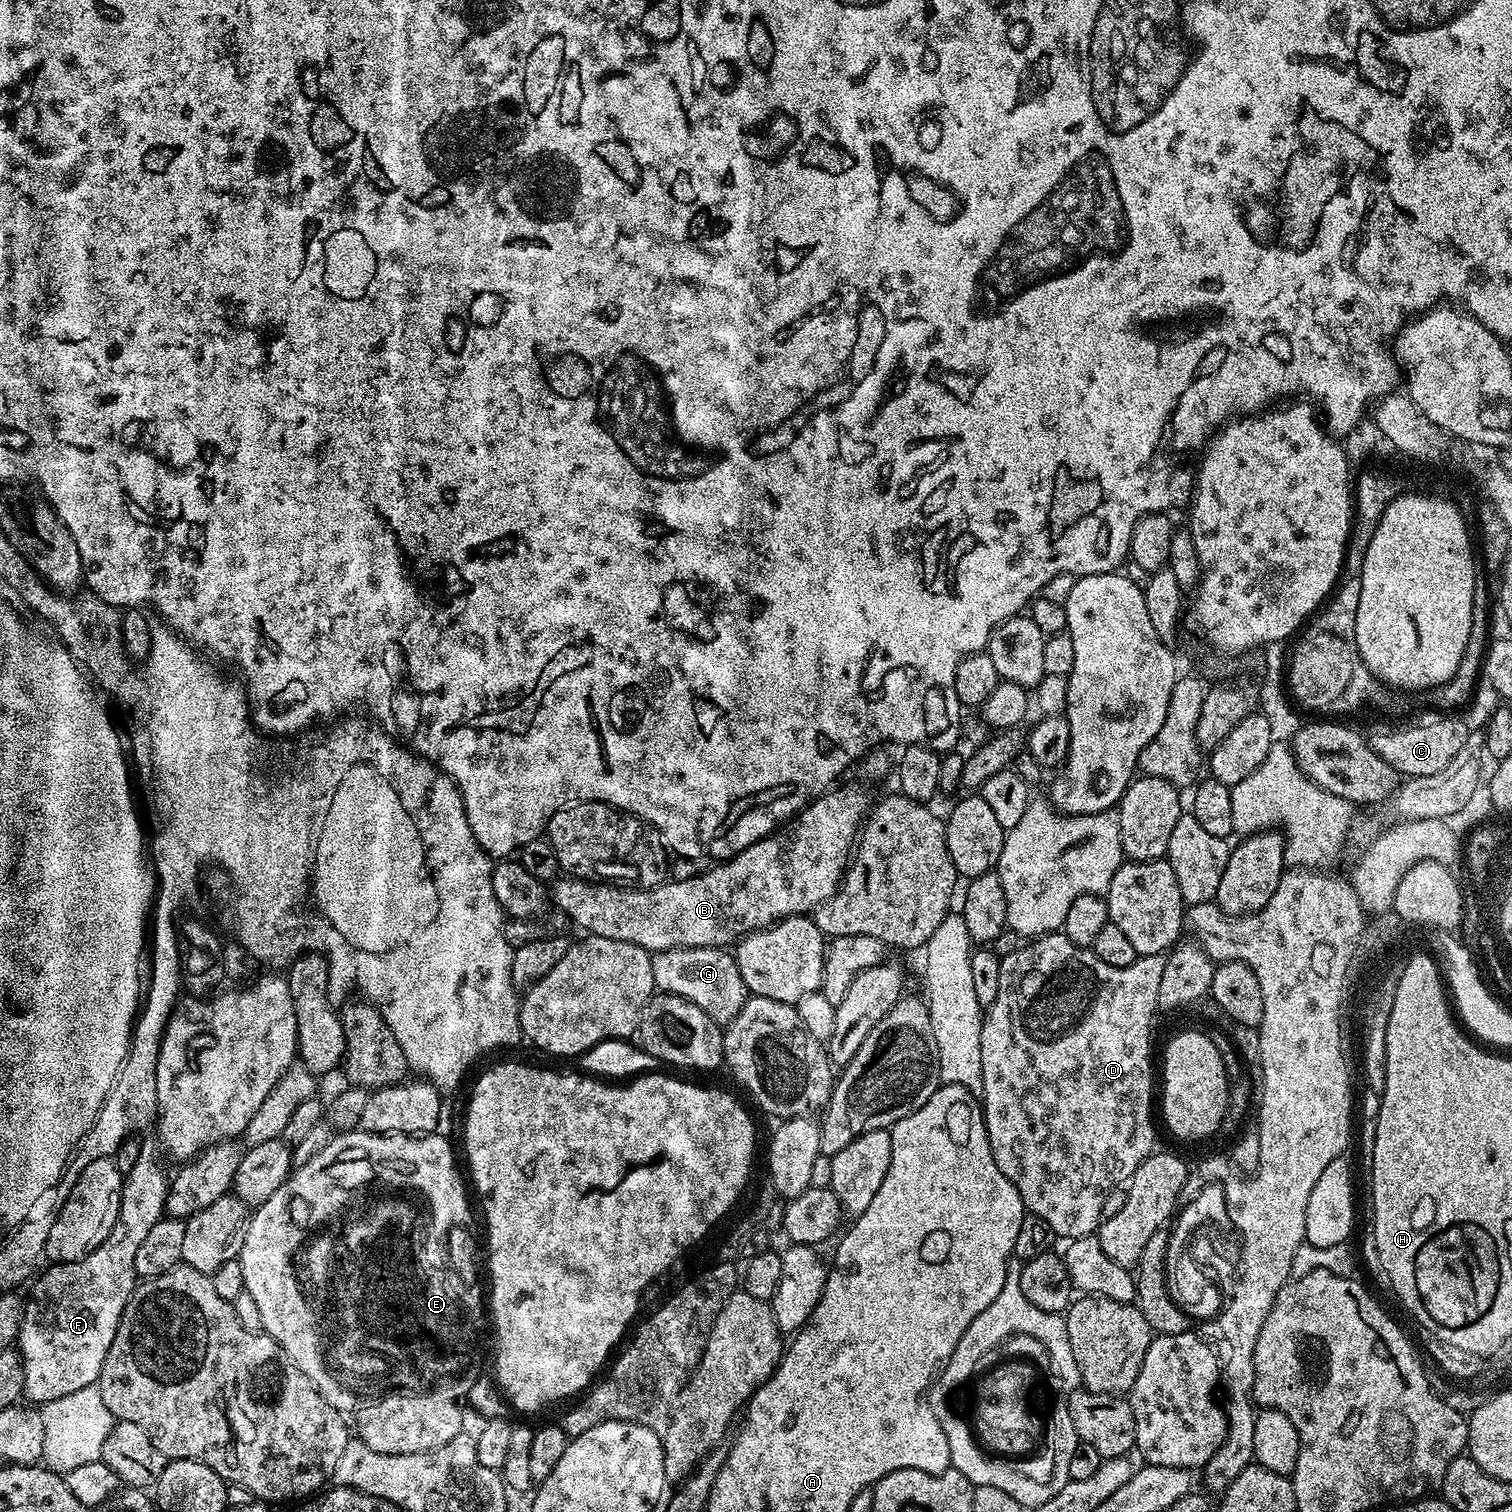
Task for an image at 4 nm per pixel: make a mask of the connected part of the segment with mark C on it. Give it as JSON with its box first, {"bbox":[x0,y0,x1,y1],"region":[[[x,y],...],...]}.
{"bbox":[1366,710,1470,778],"region":[[[1431,710],[1432,712],[1424,712],[1421,714],[1420,717],[1417,718],[1416,721],[1413,722],[1413,724],[1400,724],[1395,728],[1395,723],[1392,722],[1384,722],[1388,724],[1376,724],[1372,728],[1372,733],[1367,733],[1366,739],[1368,742],[1368,745],[1372,747],[1373,750],[1378,754],[1378,758],[1382,758],[1382,762],[1390,762],[1390,766],[1394,766],[1394,770],[1404,778],[1410,777],[1410,776],[1425,776],[1426,774],[1438,774],[1438,770],[1446,770],[1446,766],[1448,763],[1450,763],[1450,758],[1454,758],[1454,754],[1458,754],[1458,750],[1462,750],[1462,746],[1466,743],[1468,740],[1468,737],[1470,735],[1470,728],[1467,728],[1466,725],[1463,724],[1462,721],[1459,720],[1459,715],[1456,714],[1449,714],[1443,710]]]}

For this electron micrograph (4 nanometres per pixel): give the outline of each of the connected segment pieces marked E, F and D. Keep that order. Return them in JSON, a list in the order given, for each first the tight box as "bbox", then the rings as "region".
[{"bbox":[239,1130,484,1414],"region":[[[353,1130],[351,1132],[342,1132],[333,1135],[328,1145],[319,1150],[314,1158],[310,1159],[304,1166],[293,1169],[286,1178],[286,1182],[282,1182],[282,1186],[278,1186],[278,1190],[274,1190],[274,1194],[270,1194],[270,1198],[266,1198],[266,1202],[255,1205],[254,1211],[251,1213],[248,1229],[246,1230],[246,1242],[242,1242],[242,1250],[239,1254],[239,1262],[242,1266],[242,1278],[244,1279],[244,1290],[250,1294],[250,1298],[254,1298],[254,1302],[258,1306],[258,1311],[262,1317],[262,1330],[270,1338],[274,1338],[274,1342],[278,1342],[278,1346],[283,1350],[285,1357],[290,1361],[291,1367],[296,1368],[305,1376],[310,1378],[310,1382],[318,1390],[318,1394],[322,1394],[322,1398],[326,1398],[326,1402],[330,1402],[330,1406],[334,1406],[342,1414],[355,1413],[356,1409],[363,1408],[365,1404],[379,1400],[382,1396],[391,1396],[393,1394],[419,1394],[428,1392],[432,1388],[438,1388],[445,1384],[452,1383],[454,1387],[460,1388],[460,1397],[467,1397],[470,1386],[474,1386],[474,1382],[482,1375],[480,1363],[483,1362],[484,1356],[480,1353],[480,1339],[483,1338],[484,1332],[480,1329],[480,1308],[476,1305],[476,1300],[471,1296],[469,1285],[458,1278],[458,1274],[450,1265],[448,1265],[448,1235],[450,1230],[457,1226],[464,1226],[469,1223],[472,1212],[468,1209],[468,1196],[464,1193],[464,1184],[466,1188],[466,1180],[460,1177],[460,1172],[456,1169],[456,1156],[452,1153],[452,1144],[446,1137],[441,1134],[425,1134],[422,1136],[380,1136],[377,1132],[366,1132],[363,1130]]]},{"bbox":[18,1143,170,1405],"region":[[[141,1143],[134,1168],[123,1177],[117,1221],[106,1240],[80,1261],[53,1263],[31,1281],[32,1293],[24,1300],[18,1351],[24,1363],[23,1399],[33,1405],[66,1398],[66,1394],[74,1394],[74,1390],[100,1379],[106,1350],[114,1342],[122,1310],[138,1283],[134,1270],[138,1246],[142,1246],[154,1222],[165,1215],[170,1176],[164,1173],[161,1153],[153,1144]]]},{"bbox":[979,931,1165,1241],"region":[[[1063,931],[1049,932],[1039,938],[1033,939],[1025,948],[1016,948],[1007,957],[1001,959],[1002,975],[998,981],[998,998],[994,998],[994,1002],[983,1013],[984,1025],[982,1026],[982,1090],[979,1095],[982,1097],[982,1107],[984,1109],[984,1125],[988,1131],[990,1138],[990,1150],[994,1154],[994,1162],[998,1162],[998,1170],[1002,1170],[1002,1174],[1006,1174],[1006,1178],[1010,1178],[1010,1182],[1014,1182],[1014,1190],[1018,1190],[1018,1194],[1022,1198],[1025,1209],[1029,1213],[1042,1218],[1054,1231],[1057,1237],[1068,1236],[1069,1241],[1077,1240],[1083,1236],[1091,1236],[1099,1229],[1102,1221],[1105,1219],[1104,1203],[1108,1200],[1108,1195],[1115,1190],[1116,1187],[1123,1185],[1132,1179],[1134,1170],[1138,1170],[1138,1166],[1143,1160],[1149,1159],[1153,1155],[1152,1147],[1156,1144],[1156,1128],[1152,1125],[1152,1060],[1148,1055],[1152,1052],[1152,1028],[1148,1023],[1152,1020],[1152,1008],[1156,1004],[1156,991],[1158,990],[1158,982],[1162,982],[1162,970],[1164,969],[1165,957],[1159,956],[1141,956],[1136,959],[1130,966],[1109,966],[1106,962],[1102,962],[1102,958],[1098,958],[1093,954],[1091,948],[1080,948],[1074,942],[1070,942],[1070,938],[1066,938]]]}]

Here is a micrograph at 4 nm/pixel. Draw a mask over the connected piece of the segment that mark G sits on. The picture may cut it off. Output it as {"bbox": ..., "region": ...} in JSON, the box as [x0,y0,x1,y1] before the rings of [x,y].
{"bbox":[651,948,750,1024],"region":[[[671,948],[651,953],[654,982],[661,993],[692,1000],[714,1023],[731,1024],[750,995],[742,974],[738,974],[736,957],[723,948]]]}

